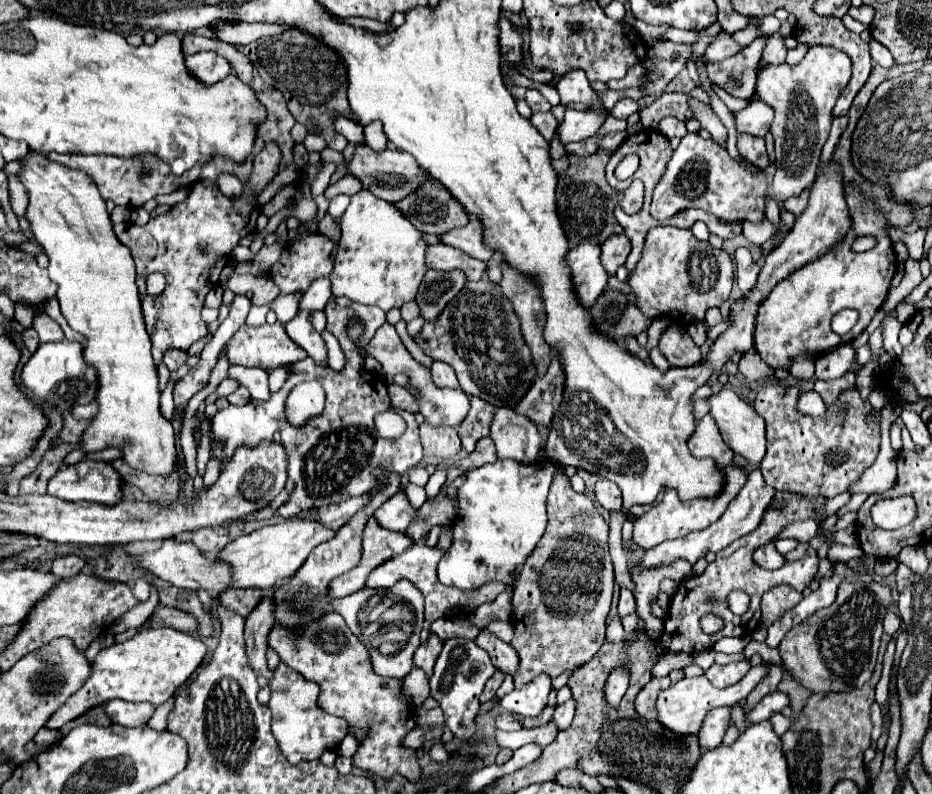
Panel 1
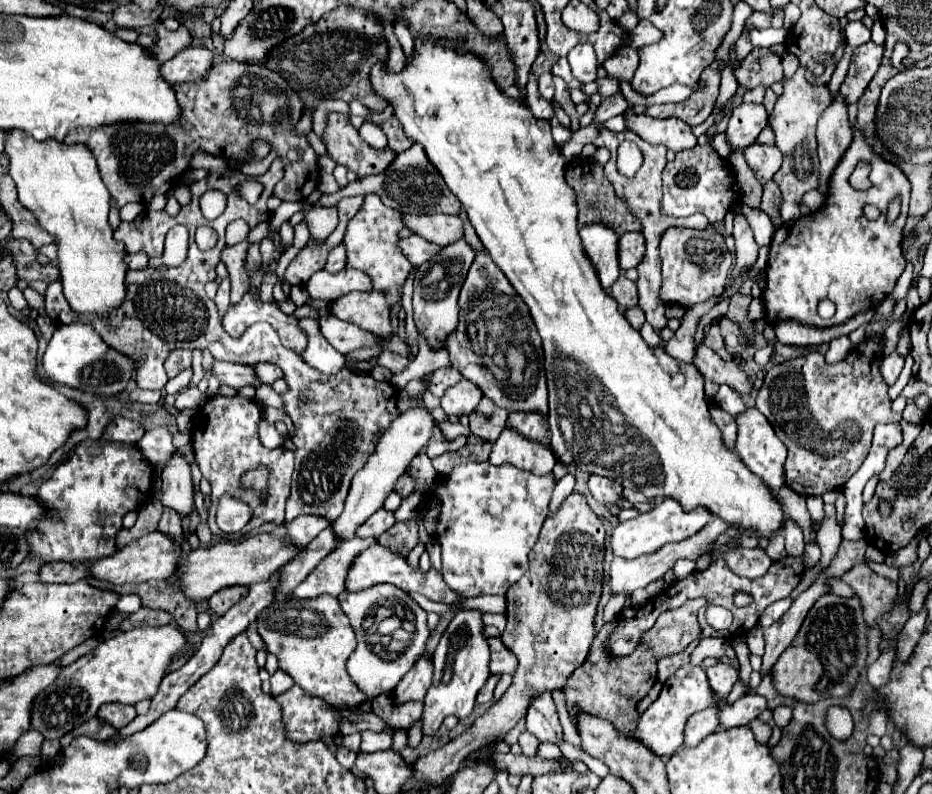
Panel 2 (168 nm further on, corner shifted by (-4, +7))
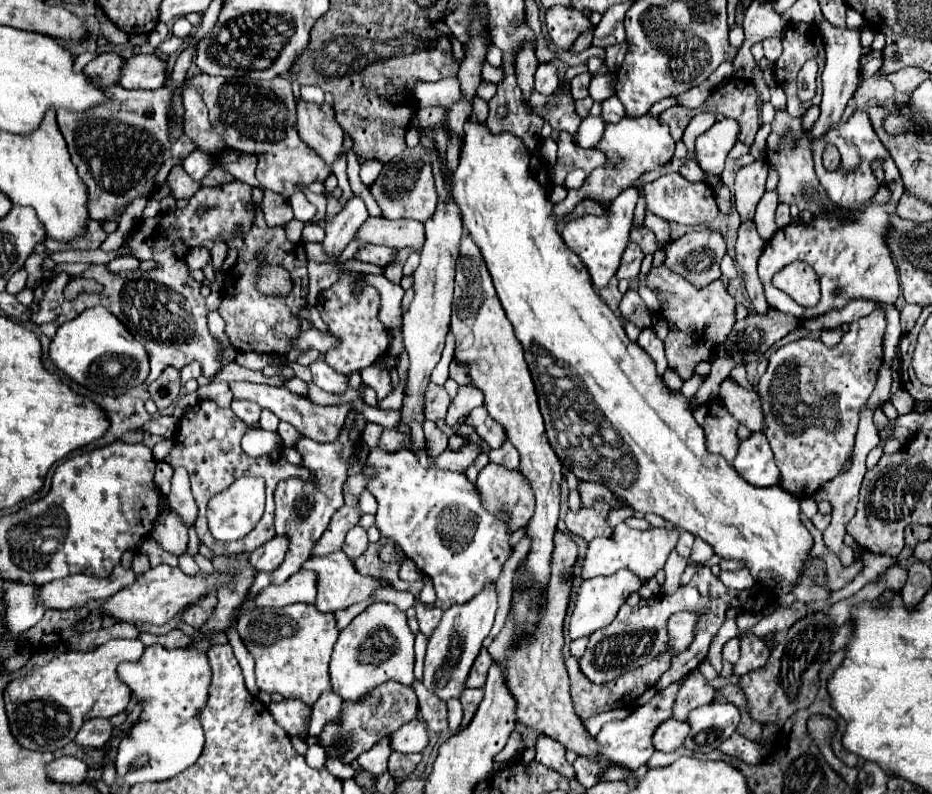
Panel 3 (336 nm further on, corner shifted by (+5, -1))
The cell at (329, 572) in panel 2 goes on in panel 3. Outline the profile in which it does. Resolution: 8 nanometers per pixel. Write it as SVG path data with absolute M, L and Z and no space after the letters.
M297 571L281 585L267 585L255 597L257 607L287 607L315 601L315 575Z

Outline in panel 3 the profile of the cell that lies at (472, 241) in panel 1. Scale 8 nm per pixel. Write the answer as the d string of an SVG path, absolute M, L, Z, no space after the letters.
M369 217L355 233L357 241L385 245L391 249L411 247L421 251L423 247L423 223L415 219L395 219L389 221L385 217Z

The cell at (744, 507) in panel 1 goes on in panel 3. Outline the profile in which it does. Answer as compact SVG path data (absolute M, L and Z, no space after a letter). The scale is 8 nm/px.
M619 571L611 577L593 577L593 579L583 581L577 591L577 597L573 601L573 609L571 609L571 621L569 621L571 641L575 641L579 637L587 637L599 629L607 627L615 619L619 607L627 599L627 595L637 591L639 587L641 587L639 581L635 581L635 577L631 577L631 573L627 573L627 571Z

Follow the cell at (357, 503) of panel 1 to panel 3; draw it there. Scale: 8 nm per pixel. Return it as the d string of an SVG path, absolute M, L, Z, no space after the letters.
M273 537L259 549L249 553L249 563L253 565L255 571L273 571L275 567L281 565L283 557L287 553L287 537Z

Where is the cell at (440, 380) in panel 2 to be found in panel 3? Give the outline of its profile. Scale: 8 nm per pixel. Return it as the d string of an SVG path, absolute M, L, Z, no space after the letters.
M429 383L429 387L425 389L425 419L429 419L429 421L443 419L449 403L451 403L451 399L449 399L445 387Z

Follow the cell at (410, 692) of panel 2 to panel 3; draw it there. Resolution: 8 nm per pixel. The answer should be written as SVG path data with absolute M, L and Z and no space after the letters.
M385 681L383 685L371 689L365 697L357 701L343 701L341 715L337 721L325 725L317 743L325 749L327 757L335 757L343 763L353 763L363 751L369 751L383 737L391 735L401 725L413 721L417 717L417 695L413 689L399 685L397 681Z

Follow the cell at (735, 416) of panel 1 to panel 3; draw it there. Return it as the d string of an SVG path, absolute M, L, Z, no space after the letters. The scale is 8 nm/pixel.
M753 433L749 439L741 441L733 467L755 487L771 487L779 483L779 469L763 433Z

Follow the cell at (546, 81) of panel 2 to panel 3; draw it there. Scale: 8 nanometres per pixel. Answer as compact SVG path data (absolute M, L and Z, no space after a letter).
M539 63L535 73L535 89L543 95L551 95L559 87L557 67L553 63Z

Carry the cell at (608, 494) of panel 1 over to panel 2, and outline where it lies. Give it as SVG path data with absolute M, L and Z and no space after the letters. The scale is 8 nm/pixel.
M592 475L588 481L588 487L594 495L594 499L602 505L616 505L620 509L628 509L632 507L628 503L628 499L622 495L622 485L614 479L608 477L600 477L600 475Z

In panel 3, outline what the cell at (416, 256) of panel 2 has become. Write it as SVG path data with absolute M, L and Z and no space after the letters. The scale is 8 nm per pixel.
M365 245L365 247L359 247L357 253L353 255L353 259L357 261L367 261L367 263L375 263L379 267L387 267L395 257L395 251L393 249L387 249L387 247L381 247L381 245Z

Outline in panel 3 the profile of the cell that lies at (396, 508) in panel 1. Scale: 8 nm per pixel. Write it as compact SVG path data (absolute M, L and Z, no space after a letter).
M355 525L355 527L347 533L347 539L345 539L345 543L343 543L341 549L343 549L343 553L353 561L353 559L357 559L359 555L365 553L367 545L369 545L369 541L367 541L367 531L365 531L363 527Z

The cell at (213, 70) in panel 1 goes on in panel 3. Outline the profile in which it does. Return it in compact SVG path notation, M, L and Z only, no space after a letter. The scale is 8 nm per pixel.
M133 55L123 61L117 81L125 89L159 89L165 83L165 63L155 55Z

